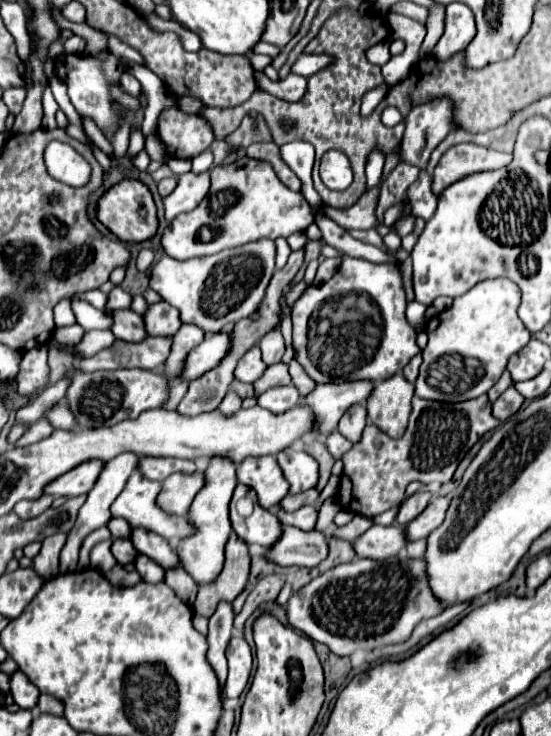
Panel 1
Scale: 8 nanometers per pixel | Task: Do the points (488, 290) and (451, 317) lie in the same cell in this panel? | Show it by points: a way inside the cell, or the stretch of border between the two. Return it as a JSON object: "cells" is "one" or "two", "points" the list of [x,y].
{"cells":"one","points":[[472,303]]}

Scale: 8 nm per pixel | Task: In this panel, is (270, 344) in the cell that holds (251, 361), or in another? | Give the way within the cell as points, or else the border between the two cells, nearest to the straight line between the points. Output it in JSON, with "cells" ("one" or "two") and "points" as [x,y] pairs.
{"cells":"two","points":[[257,345],[260,347],[262,360],[264,361],[264,364],[267,367]]}

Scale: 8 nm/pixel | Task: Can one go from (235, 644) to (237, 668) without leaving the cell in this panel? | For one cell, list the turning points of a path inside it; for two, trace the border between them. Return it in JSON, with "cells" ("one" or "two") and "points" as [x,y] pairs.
{"cells":"one","points":[[233,656]]}

